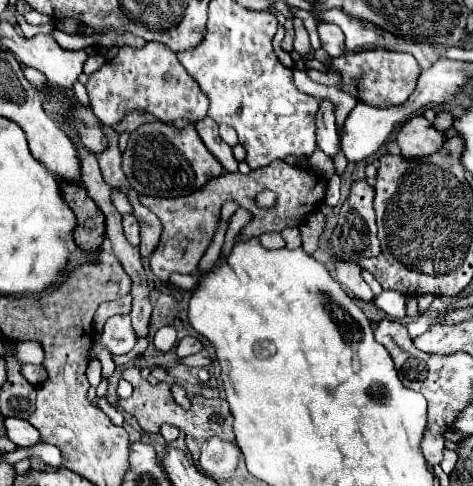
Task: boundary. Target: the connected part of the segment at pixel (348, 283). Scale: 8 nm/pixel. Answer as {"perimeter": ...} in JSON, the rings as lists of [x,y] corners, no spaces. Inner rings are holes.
{"perimeter":[[[336,259],[334,267],[336,267],[336,279],[344,289],[348,289],[354,297],[360,297],[364,301],[374,299],[374,293],[370,291],[370,287],[366,285],[366,281],[360,275],[360,271],[362,271],[360,265],[348,263],[346,259]]]}

